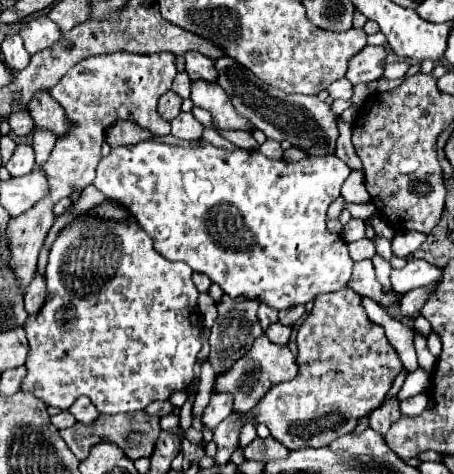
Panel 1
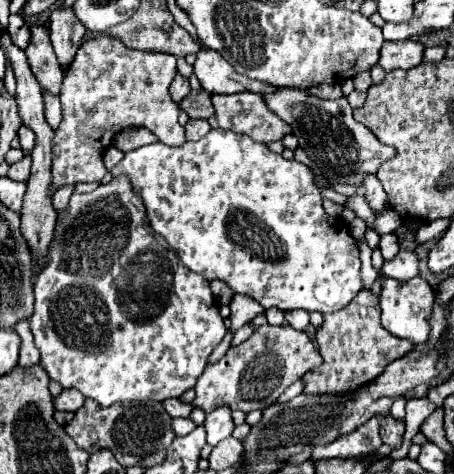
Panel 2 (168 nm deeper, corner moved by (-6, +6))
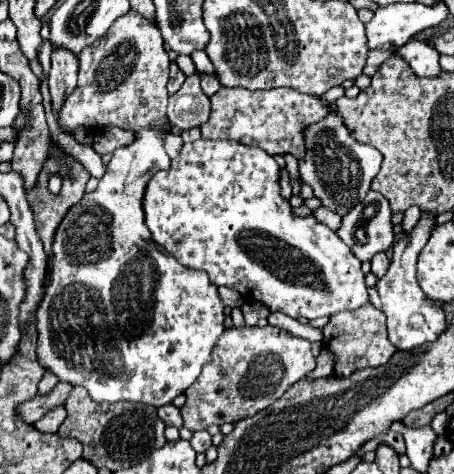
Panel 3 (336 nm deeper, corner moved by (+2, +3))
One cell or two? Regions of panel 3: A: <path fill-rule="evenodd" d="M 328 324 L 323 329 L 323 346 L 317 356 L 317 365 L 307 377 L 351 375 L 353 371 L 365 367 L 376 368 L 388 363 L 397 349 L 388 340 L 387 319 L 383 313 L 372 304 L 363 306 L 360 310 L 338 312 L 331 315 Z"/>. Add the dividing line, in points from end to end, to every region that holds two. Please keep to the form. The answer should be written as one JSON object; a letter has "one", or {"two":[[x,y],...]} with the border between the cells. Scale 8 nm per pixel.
{"A":{"two":[[323,346],[325,345],[335,357],[335,373]]}}

